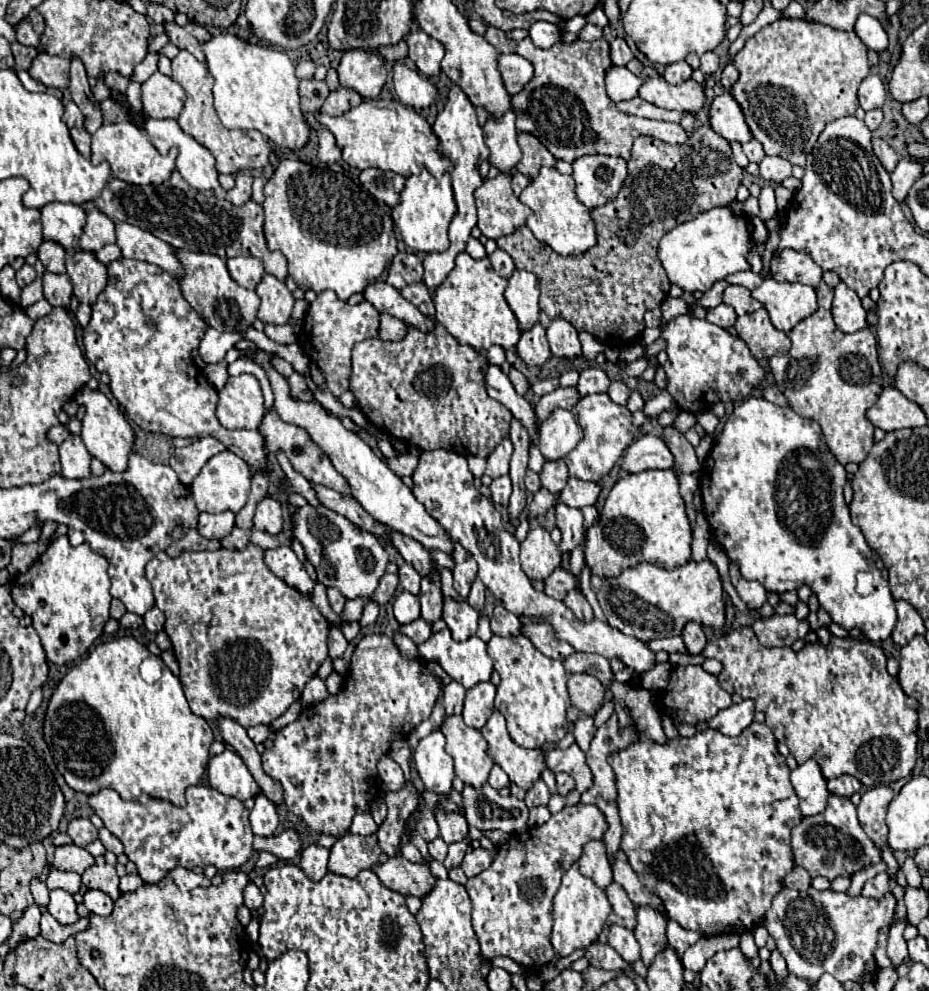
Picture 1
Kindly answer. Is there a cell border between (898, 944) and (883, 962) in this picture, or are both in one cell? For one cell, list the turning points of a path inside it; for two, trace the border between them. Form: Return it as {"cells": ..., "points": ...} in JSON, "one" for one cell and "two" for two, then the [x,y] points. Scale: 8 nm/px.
{"cells":"two","points":[[888,928],[889,932],[886,950],[888,956],[890,957],[890,960],[897,967]]}

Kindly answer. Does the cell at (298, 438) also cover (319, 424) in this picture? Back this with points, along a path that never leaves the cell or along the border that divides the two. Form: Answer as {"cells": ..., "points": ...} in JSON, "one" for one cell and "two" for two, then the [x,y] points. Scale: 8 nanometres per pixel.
{"cells":"two","points":[[274,410],[278,413],[282,422],[301,426],[310,433],[312,440],[330,457],[334,468],[350,484],[352,497]]}

